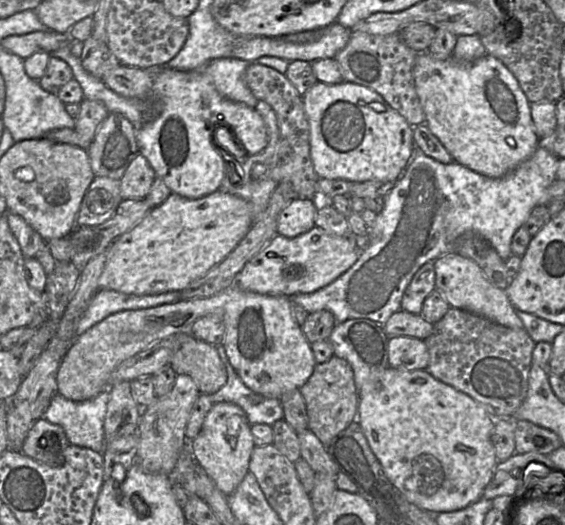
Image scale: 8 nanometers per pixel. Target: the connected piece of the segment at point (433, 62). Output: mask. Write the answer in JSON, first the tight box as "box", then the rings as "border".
{"box":[413,52,539,178],"border":[[[419,52],[413,68],[413,77],[415,89],[425,114],[425,125],[440,140],[449,154],[453,157],[454,162],[486,177],[501,178],[515,169],[522,162],[528,160],[538,148],[539,138],[535,133],[535,128],[532,122],[530,103],[514,75],[495,57],[486,54],[473,62],[459,63],[454,61],[452,58],[438,60],[433,58],[428,52]]]}

